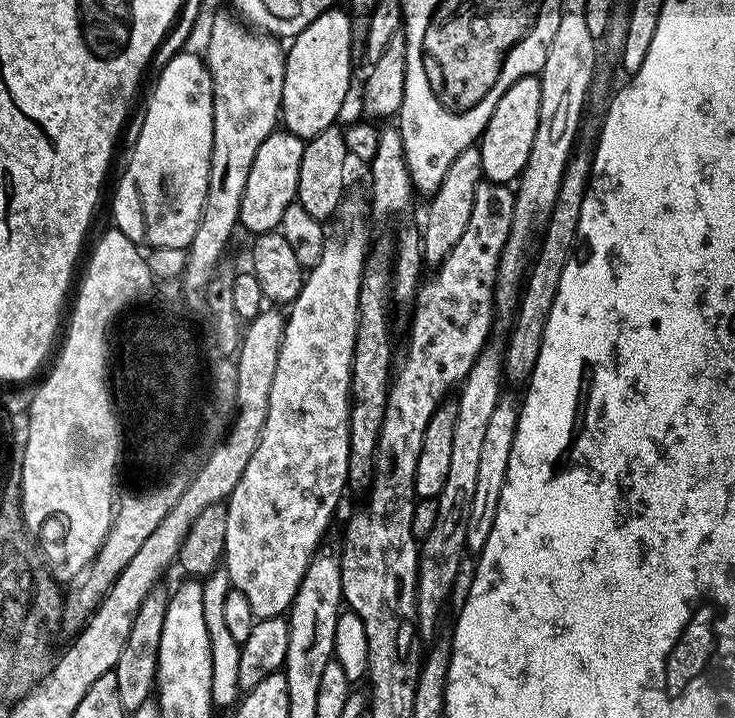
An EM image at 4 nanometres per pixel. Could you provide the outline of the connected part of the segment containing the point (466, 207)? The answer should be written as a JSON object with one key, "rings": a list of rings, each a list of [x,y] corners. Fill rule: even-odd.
{"rings":[[[479,147],[462,150],[458,158],[450,162],[446,174],[442,174],[438,190],[431,193],[429,200],[432,201],[428,204],[428,213],[424,216],[424,224],[422,223],[420,245],[424,247],[425,265],[438,266],[448,257],[450,250],[454,250],[470,222],[470,214],[474,214],[474,194],[483,180],[482,154]]]}

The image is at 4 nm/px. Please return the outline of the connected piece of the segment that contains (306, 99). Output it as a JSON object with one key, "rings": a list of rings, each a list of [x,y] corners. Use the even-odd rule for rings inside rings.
{"rings":[[[343,7],[323,12],[287,45],[280,120],[287,131],[308,141],[333,127],[352,88],[352,28],[354,21]]]}

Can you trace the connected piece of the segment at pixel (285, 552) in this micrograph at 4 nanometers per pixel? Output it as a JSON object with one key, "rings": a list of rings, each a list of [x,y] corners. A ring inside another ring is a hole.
{"rings":[[[352,198],[343,200],[340,209],[340,217],[335,221],[336,236],[329,235],[325,239],[322,258],[305,275],[302,290],[290,305],[292,313],[289,311],[284,321],[284,337],[278,350],[278,370],[274,370],[274,383],[270,386],[268,413],[260,431],[260,441],[250,462],[246,462],[246,470],[242,470],[238,486],[234,486],[226,501],[226,546],[222,564],[228,569],[231,587],[246,594],[250,610],[254,610],[261,620],[284,616],[292,607],[302,574],[306,574],[306,566],[317,555],[320,535],[327,530],[348,482],[352,355],[360,309],[358,290],[370,252],[370,211],[363,199]]]}

